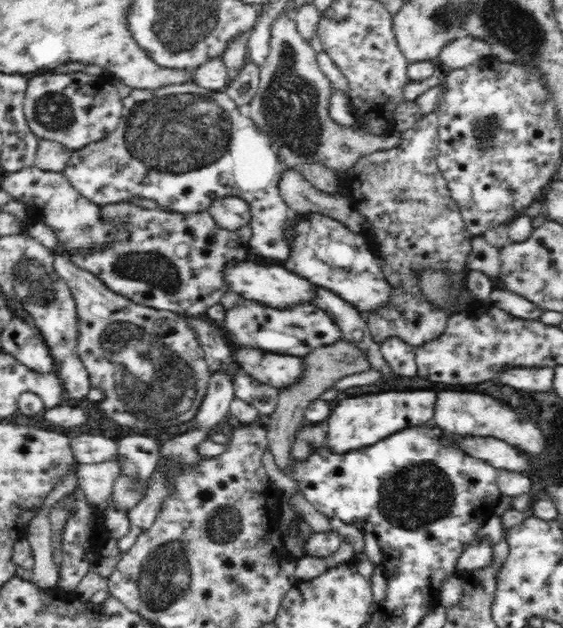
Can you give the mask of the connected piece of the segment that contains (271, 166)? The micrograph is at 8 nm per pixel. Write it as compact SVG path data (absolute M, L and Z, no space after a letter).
M185 82L179 84L169 84L168 86L161 86L156 90L147 90L147 88L133 88L130 94L122 99L123 115L118 123L118 126L107 136L105 139L87 144L80 150L72 151L67 165L65 167L65 177L68 182L79 192L79 194L87 200L91 200L93 204L97 203L98 206L106 206L109 204L117 204L126 202L127 199L141 198L154 201L161 211L175 212L175 213L199 213L203 212L214 203L215 200L220 198L240 198L249 205L250 208L250 226L253 231L253 236L248 242L248 250L253 255L267 259L277 259L285 261L288 259L289 243L287 237L288 219L291 214L286 201L282 199L279 193L279 180L283 171L288 167L279 159L276 148L273 147L271 139L265 135L255 122L248 116L242 115L237 108L236 104L227 95L226 91L211 91L203 88L193 82Z

